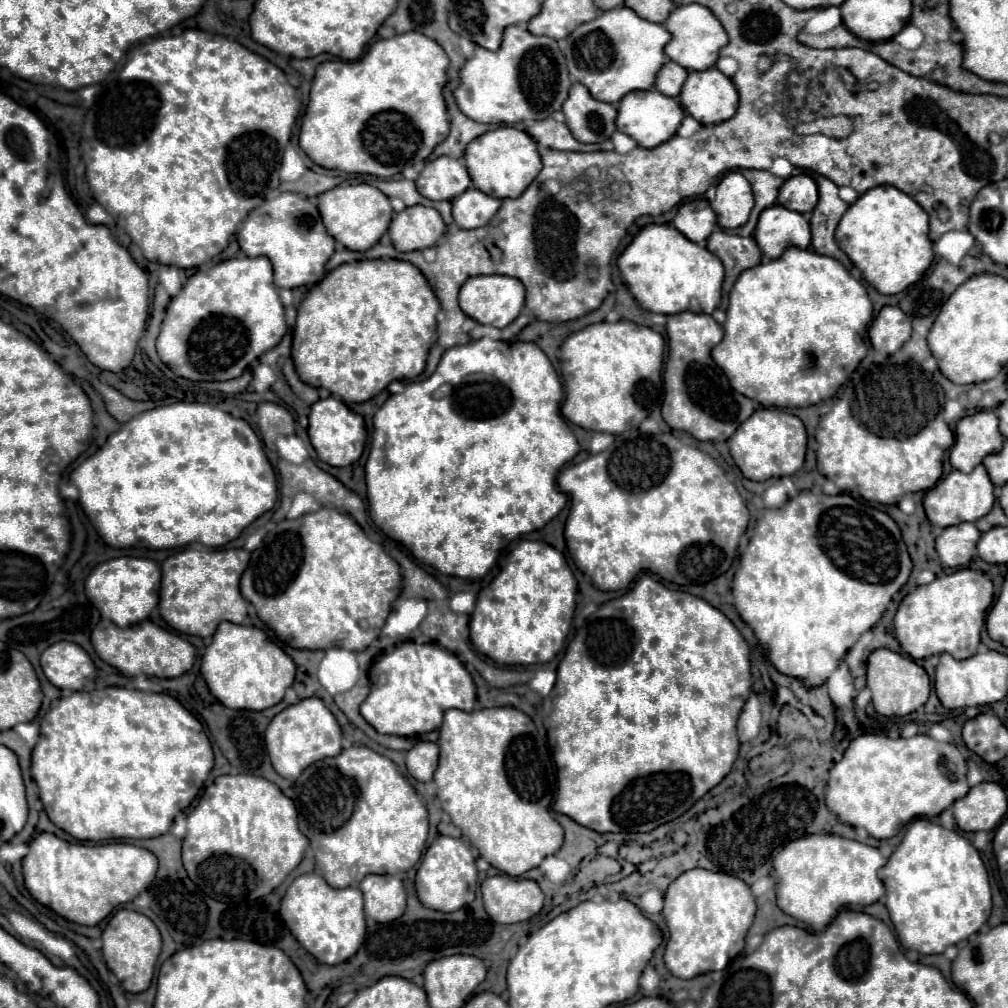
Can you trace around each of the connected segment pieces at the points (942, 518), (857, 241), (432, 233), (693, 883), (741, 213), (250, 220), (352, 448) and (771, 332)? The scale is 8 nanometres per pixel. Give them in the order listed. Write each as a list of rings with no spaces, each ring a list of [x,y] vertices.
[[[978,465],[972,473],[960,473],[960,471],[952,471],[946,477],[942,477],[932,489],[926,491],[924,495],[924,509],[928,519],[932,521],[934,527],[952,527],[964,521],[978,521],[980,517],[984,517],[994,505],[994,485],[984,469],[984,465]]]
[[[892,185],[868,189],[848,207],[836,227],[836,243],[862,271],[864,279],[882,295],[894,295],[922,279],[934,261],[928,239],[928,215],[906,193]]]
[[[414,205],[396,213],[388,229],[398,251],[428,249],[440,241],[446,225],[436,209]]]
[[[690,869],[666,889],[662,913],[670,929],[664,963],[674,977],[692,979],[702,973],[722,971],[744,949],[744,937],[756,913],[756,899],[750,885],[734,875]]]
[[[738,171],[728,173],[716,187],[714,213],[718,217],[718,225],[724,229],[742,227],[748,221],[752,207],[754,195],[748,181]]]
[[[280,193],[248,213],[238,229],[238,243],[248,257],[268,257],[274,267],[274,285],[294,289],[318,283],[326,273],[326,261],[334,253],[334,237],[324,229],[318,207],[300,193]]]
[[[330,395],[328,399],[320,399],[312,405],[312,411],[308,415],[308,436],[312,441],[312,447],[316,449],[320,461],[332,465],[332,467],[346,467],[360,459],[366,443],[366,431],[364,431],[364,419],[362,415],[354,413],[346,407],[344,401]]]
[[[786,249],[784,255],[780,259],[774,259],[774,261],[766,261],[766,263],[760,263],[752,269],[746,269],[736,285],[732,287],[730,291],[730,305],[728,305],[728,321],[724,323],[724,339],[720,341],[720,345],[716,345],[716,349],[712,349],[712,359],[716,361],[716,365],[726,373],[732,389],[736,389],[738,393],[766,405],[766,407],[808,407],[808,405],[814,405],[814,403],[820,403],[824,399],[830,399],[838,387],[850,377],[850,373],[858,367],[858,363],[864,359],[866,355],[866,327],[870,325],[872,321],[872,303],[868,299],[868,293],[866,293],[866,287],[856,281],[848,271],[846,267],[832,259],[832,257],[824,257],[824,255],[818,255],[810,249]]]

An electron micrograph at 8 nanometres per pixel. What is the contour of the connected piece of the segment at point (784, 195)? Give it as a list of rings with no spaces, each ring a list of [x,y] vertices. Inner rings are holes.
[[[796,175],[780,187],[778,203],[796,213],[810,213],[818,203],[818,187],[808,175]]]

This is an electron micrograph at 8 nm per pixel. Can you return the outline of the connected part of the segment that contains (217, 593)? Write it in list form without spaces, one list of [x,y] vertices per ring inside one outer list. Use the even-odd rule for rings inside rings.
[[[184,549],[162,563],[160,615],[176,631],[198,637],[212,637],[220,621],[242,623],[248,615],[248,601],[240,595],[238,583],[250,561],[246,549]]]

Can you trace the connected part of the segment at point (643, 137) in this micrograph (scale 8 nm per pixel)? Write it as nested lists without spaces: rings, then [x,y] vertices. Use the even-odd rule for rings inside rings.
[[[648,89],[648,91],[632,91],[626,97],[622,97],[618,117],[616,117],[616,127],[618,131],[630,135],[640,147],[652,149],[672,139],[682,119],[684,119],[684,111],[680,109],[680,103],[674,97],[664,97],[656,89]]]

